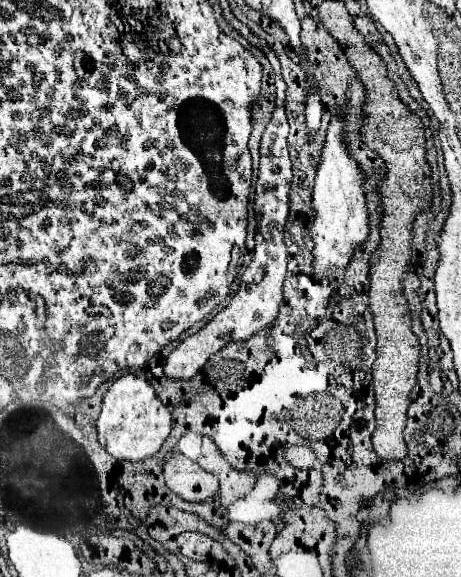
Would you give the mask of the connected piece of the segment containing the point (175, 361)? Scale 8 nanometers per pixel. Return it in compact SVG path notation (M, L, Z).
M262 40L264 44L264 54L266 58L270 60L270 66L274 70L274 78L276 78L276 110L272 112L272 118L270 122L266 124L266 130L262 134L262 142L260 142L260 170L258 170L258 182L256 182L256 198L254 198L254 212L256 212L256 220L258 220L258 226L256 226L256 248L254 248L254 258L252 262L248 264L248 268L244 270L242 278L240 278L240 286L236 290L236 294L232 296L232 302L222 308L206 326L202 326L196 334L188 336L186 340L182 340L166 358L166 366L164 366L164 372L168 378L182 378L182 380L190 380L208 360L210 354L218 352L224 344L228 344L230 340L248 340L248 336L252 336L254 332L258 332L260 328L272 324L272 318L276 318L276 312L278 312L278 306L282 302L282 282L284 282L284 276L286 276L286 258L288 258L288 252L286 252L286 244L284 244L284 226L288 222L288 192L290 192L290 178L292 178L292 164L290 164L290 158L288 158L288 146L286 146L286 136L288 136L288 122L286 122L286 114L284 114L284 96L286 96L286 84L282 80L282 74L280 74L280 62L276 58L276 54L266 46L266 42Z

